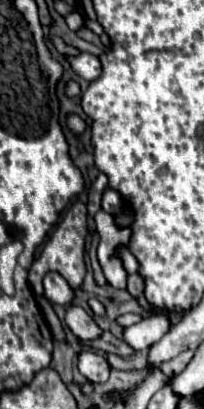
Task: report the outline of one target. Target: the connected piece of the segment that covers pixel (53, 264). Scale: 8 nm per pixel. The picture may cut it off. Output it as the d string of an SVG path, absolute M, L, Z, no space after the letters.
M74 203L68 213L64 215L64 219L58 223L56 231L52 233L52 237L48 239L48 243L44 245L40 257L32 263L30 267L30 275L28 275L28 283L34 289L34 293L43 294L42 279L48 271L56 271L60 273L68 285L72 289L78 289L84 281L86 275L86 265L84 265L84 251L86 251L86 205L84 203Z

